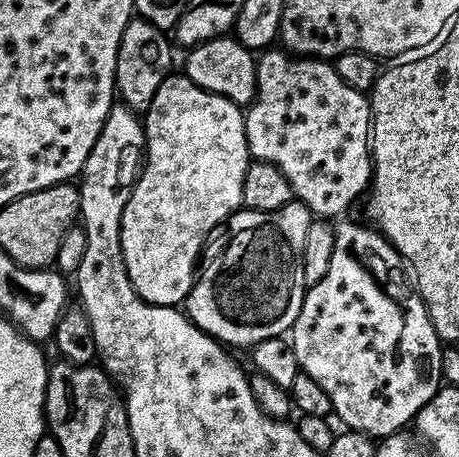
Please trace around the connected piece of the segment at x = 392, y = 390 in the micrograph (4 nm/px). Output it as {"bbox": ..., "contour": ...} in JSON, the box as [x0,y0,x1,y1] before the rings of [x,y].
{"bbox":[290,227,442,438],"contour":[[[341,227],[337,231],[330,270],[305,291],[302,310],[298,310],[298,318],[290,333],[290,343],[299,371],[314,378],[318,386],[326,390],[332,412],[344,423],[343,427],[365,432],[373,438],[383,438],[411,425],[426,402],[440,391],[442,341],[436,335],[436,327],[428,317],[419,292],[409,281],[408,284],[404,281],[405,269],[396,247],[379,231],[368,228]]]}

